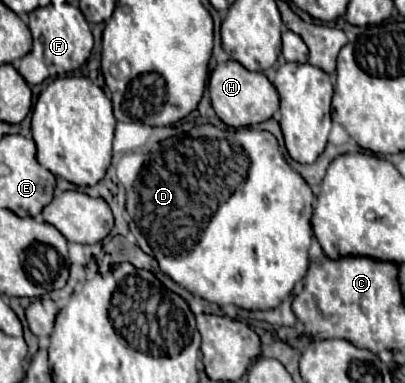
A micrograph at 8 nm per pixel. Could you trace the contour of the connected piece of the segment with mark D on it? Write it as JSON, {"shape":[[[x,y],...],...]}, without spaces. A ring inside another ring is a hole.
{"shape":[[[202,124],[202,126],[194,126],[190,132],[182,132],[182,134],[170,134],[170,136],[162,136],[164,130],[158,130],[158,144],[150,150],[148,154],[148,162],[144,164],[140,176],[134,182],[134,194],[136,194],[136,202],[132,206],[128,206],[128,226],[132,230],[132,234],[136,236],[138,246],[148,252],[150,256],[156,258],[156,262],[160,264],[160,270],[166,272],[176,284],[180,284],[182,288],[190,290],[192,294],[210,300],[218,306],[226,306],[226,304],[234,304],[238,308],[246,308],[246,310],[270,310],[276,308],[284,298],[290,296],[294,284],[298,280],[302,280],[308,272],[308,250],[310,250],[310,242],[312,242],[312,226],[310,226],[310,218],[312,218],[312,204],[314,204],[314,194],[312,188],[308,186],[308,182],[296,172],[292,170],[292,166],[284,160],[278,140],[264,130],[252,130],[252,128],[216,128],[212,124]]]}

